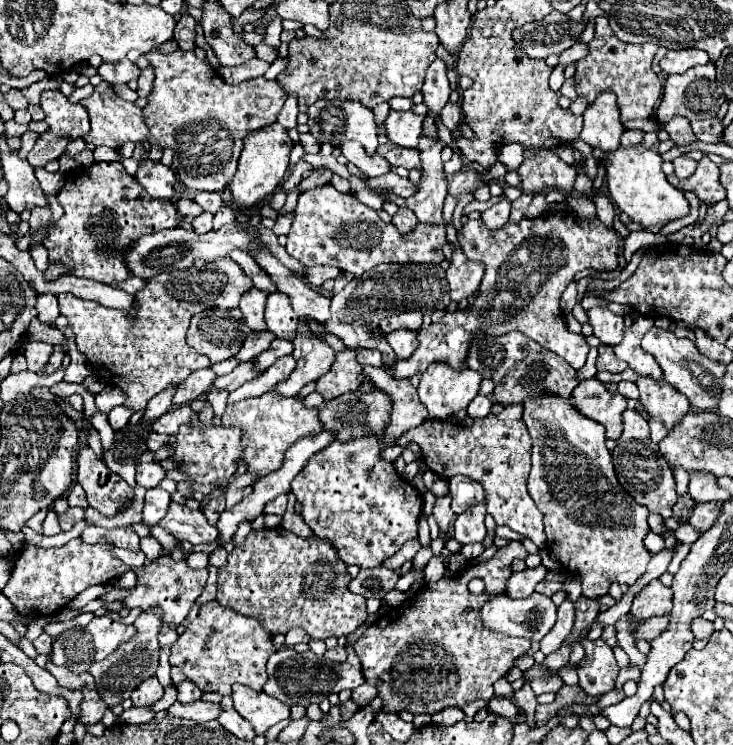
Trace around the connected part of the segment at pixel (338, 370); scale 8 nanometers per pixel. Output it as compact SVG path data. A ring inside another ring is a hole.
M306 319L306 323L308 327L312 327L312 331L316 331L316 335L320 335L320 339L324 339L324 343L328 343L336 351L332 371L316 379L316 391L328 401L328 399L340 397L346 391L356 389L360 385L360 379L356 377L362 373L362 365L356 359L356 349L344 347L344 343L340 343L340 339L336 339L336 335L332 333L324 337L324 331L320 331L320 327L324 325L316 323L316 319Z

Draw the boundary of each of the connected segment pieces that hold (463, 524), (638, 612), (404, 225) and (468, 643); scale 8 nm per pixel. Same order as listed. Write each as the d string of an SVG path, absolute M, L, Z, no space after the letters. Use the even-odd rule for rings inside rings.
M474 505L466 509L462 515L456 517L454 521L454 537L460 543L482 543L486 537L486 527L484 527L484 517L486 517L486 507L484 505Z
M660 579L650 581L632 601L630 615L640 621L656 615L664 615L672 611L672 593L670 587L662 585Z
M400 207L400 211L392 217L392 223L396 225L396 229L400 233L408 233L408 231L414 231L416 223L420 223L420 221L416 219L416 215L412 215L412 211L408 211L406 207Z
M510 541L486 563L474 565L452 579L422 585L418 595L408 597L366 629L354 643L354 651L360 657L366 683L378 689L384 713L410 711L412 715L432 715L444 707L462 709L470 701L490 701L494 697L494 681L514 667L516 657L530 649L530 641L488 631L478 611L486 601L486 593L506 591L512 559L526 559L526 555L528 551L520 541ZM474 577L486 583L482 595L468 591L468 583Z

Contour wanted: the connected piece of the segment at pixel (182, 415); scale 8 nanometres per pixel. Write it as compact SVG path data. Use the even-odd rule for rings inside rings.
M190 405L174 407L166 415L162 415L158 421L154 421L150 425L150 431L158 431L164 435L177 435L179 427L184 423L190 423L194 415L196 415L196 411L192 411Z

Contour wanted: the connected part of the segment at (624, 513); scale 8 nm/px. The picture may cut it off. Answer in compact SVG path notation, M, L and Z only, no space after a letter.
M544 397L544 399L538 399L538 401L524 401L524 421L526 421L526 427L528 427L528 433L532 437L532 471L530 471L530 477L528 477L528 493L532 495L532 499L536 501L538 509L542 511L544 515L544 527L546 527L546 547L550 553L554 553L558 557L558 561L562 563L562 569L568 573L568 575L578 575L580 581L582 581L582 595L588 597L588 599L598 599L602 595L608 593L610 585L612 583L620 583L620 585L634 585L634 581L638 581L644 571L646 571L646 565L650 563L650 557L652 553L644 547L644 537L648 535L650 527L648 527L648 507L640 507L640 503L636 503L626 491L624 487L620 487L618 479L616 479L616 471L614 471L614 463L612 463L612 455L610 451L606 449L606 437L604 437L604 427L584 415L580 415L572 403L568 399L560 399L560 397Z

